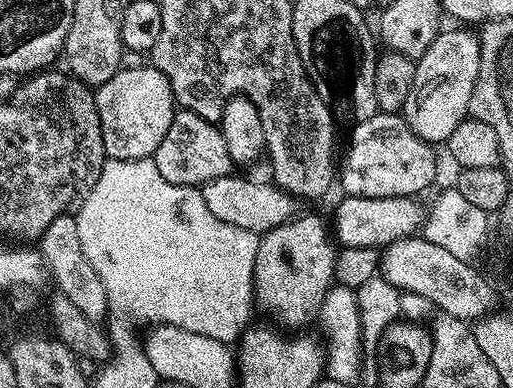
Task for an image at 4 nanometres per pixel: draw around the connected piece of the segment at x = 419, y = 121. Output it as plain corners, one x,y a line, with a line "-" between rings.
465,27
453,28
457,29
446,28
439,32
425,53
416,58
413,89
403,110
403,116
414,133
430,143
448,142
451,131
469,117
469,104
483,73
480,36

